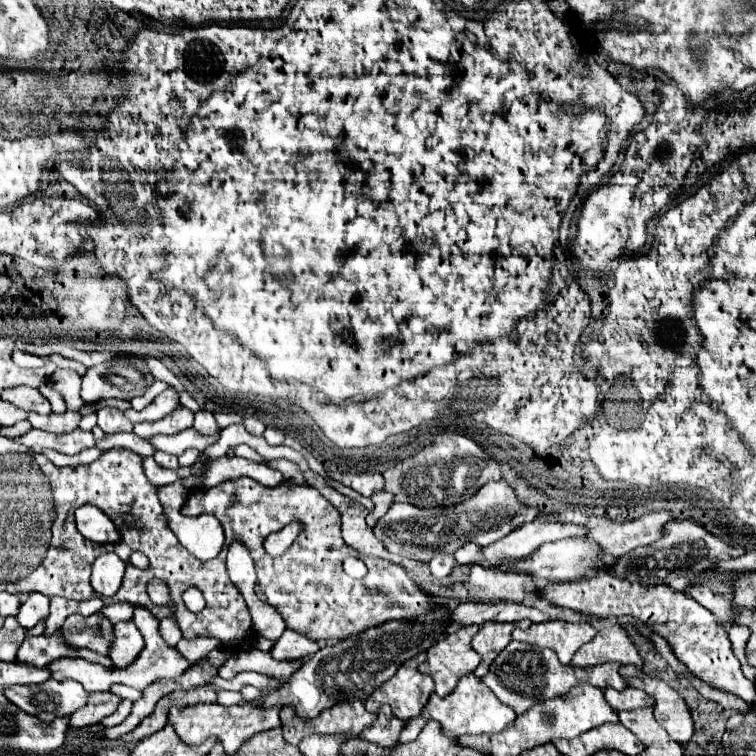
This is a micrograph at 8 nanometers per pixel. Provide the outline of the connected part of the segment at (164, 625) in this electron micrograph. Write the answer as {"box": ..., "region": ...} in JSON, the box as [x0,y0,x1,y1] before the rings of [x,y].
{"box":[159,619,181,647],"region":[[[163,619],[159,621],[159,633],[163,637],[163,641],[169,645],[169,647],[175,647],[181,639],[181,631],[177,627],[177,623],[173,619]]]}

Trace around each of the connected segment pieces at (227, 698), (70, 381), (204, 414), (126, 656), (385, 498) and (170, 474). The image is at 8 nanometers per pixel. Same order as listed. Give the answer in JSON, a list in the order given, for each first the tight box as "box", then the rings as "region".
[{"box":[217,691,245,707],"region":[[[217,691],[217,697],[219,697],[219,705],[223,705],[223,707],[245,703],[245,699],[241,697],[239,691]]]},{"box":[49,369,85,409],"region":[[[57,369],[49,381],[49,387],[53,387],[55,391],[59,391],[67,403],[67,409],[81,409],[85,405],[85,401],[79,395],[79,387],[81,387],[81,377],[75,371],[67,371],[67,369]]]},{"box":[193,410,220,435],"region":[[[205,410],[195,413],[193,428],[202,435],[214,435],[220,431],[214,415]]]},{"box":[107,621,145,669],"region":[[[133,621],[117,623],[115,625],[115,641],[111,641],[111,651],[107,657],[113,661],[115,667],[121,669],[135,661],[135,657],[143,649],[143,645],[145,645],[143,635],[139,633],[139,629],[135,627]]]},{"box":[366,491,393,527],"region":[[[379,491],[379,493],[373,493],[371,495],[371,501],[374,503],[374,510],[366,517],[366,522],[373,527],[387,513],[389,505],[393,503],[393,497],[389,493]]]},{"box":[143,457,191,488],"region":[[[151,457],[143,458],[144,472],[149,481],[157,488],[177,482],[179,477],[189,477],[191,467],[179,467],[179,469],[165,469],[158,465],[155,459]]]}]

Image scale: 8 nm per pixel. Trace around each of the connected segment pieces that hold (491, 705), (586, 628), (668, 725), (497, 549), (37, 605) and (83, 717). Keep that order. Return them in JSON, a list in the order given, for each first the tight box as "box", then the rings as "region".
[{"box":[399,673,517,745],"region":[[[471,673],[471,675],[467,675],[467,677],[463,677],[463,679],[459,681],[459,685],[455,687],[455,691],[453,691],[451,695],[439,697],[439,695],[433,693],[433,695],[429,697],[429,703],[425,705],[423,713],[421,713],[419,717],[413,717],[411,721],[405,723],[405,727],[403,727],[403,731],[401,731],[401,735],[399,735],[399,745],[413,741],[413,739],[419,735],[419,731],[423,729],[423,725],[425,725],[427,721],[431,721],[431,719],[441,723],[443,735],[447,735],[447,737],[461,737],[461,735],[465,735],[465,733],[469,733],[469,735],[499,733],[499,731],[503,731],[507,725],[511,725],[511,723],[515,721],[515,717],[517,717],[515,711],[513,711],[511,707],[503,705],[503,703],[481,683],[481,679],[477,679],[477,677]]]},{"box":[511,617,597,663],"region":[[[575,617],[573,621],[555,619],[533,623],[527,631],[515,629],[511,635],[515,641],[531,643],[537,647],[549,647],[557,653],[561,663],[569,663],[575,651],[587,641],[591,641],[597,631],[587,621],[579,621],[579,617]]]},{"box":[619,665,693,745],"region":[[[633,665],[621,667],[619,675],[623,675],[623,679],[627,679],[629,687],[647,691],[647,695],[651,695],[655,699],[653,715],[655,715],[657,723],[665,727],[665,731],[669,733],[671,739],[675,739],[681,745],[691,741],[693,721],[691,721],[685,701],[681,699],[681,695],[675,689],[671,689],[667,683],[663,683],[659,679],[651,679],[649,675],[637,671]]]},{"box":[483,517,585,563],"region":[[[541,517],[515,527],[509,535],[495,541],[493,545],[485,547],[483,553],[489,563],[499,563],[501,557],[527,557],[535,551],[535,547],[547,541],[559,541],[567,537],[583,537],[585,527],[571,525],[571,523],[557,523],[557,521],[543,521]]]},{"box":[15,591,49,629],"region":[[[37,591],[27,593],[25,599],[21,601],[19,613],[15,615],[17,623],[25,629],[31,629],[33,625],[37,625],[37,621],[45,619],[49,613],[49,599],[45,595],[39,595]]]},{"box":[69,691,121,727],"region":[[[109,691],[107,693],[91,693],[89,703],[85,707],[81,707],[79,711],[75,711],[75,715],[69,717],[69,727],[85,727],[85,725],[99,723],[101,719],[115,713],[120,702],[121,699]]]}]

